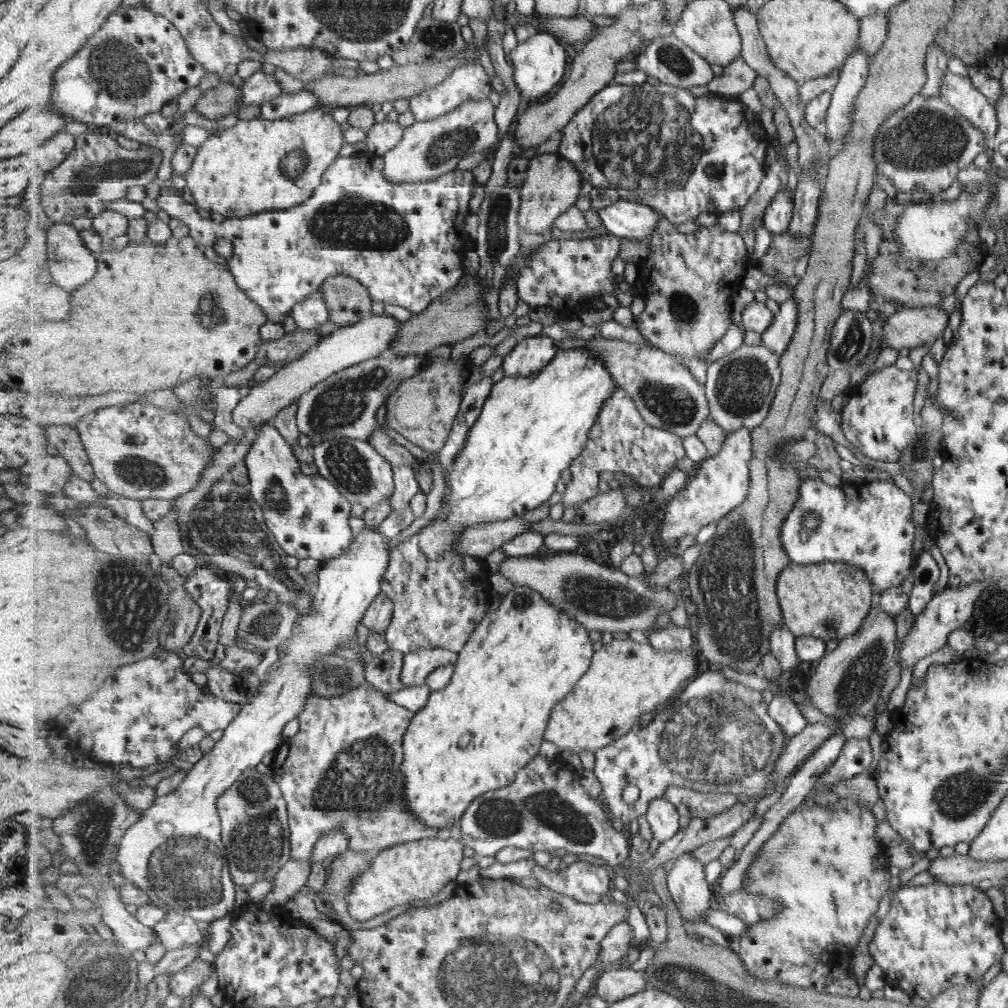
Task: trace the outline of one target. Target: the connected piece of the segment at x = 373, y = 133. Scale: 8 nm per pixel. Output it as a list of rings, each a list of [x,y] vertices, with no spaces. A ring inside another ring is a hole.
[[[383,121],[375,123],[366,133],[367,151],[383,157],[387,152],[393,151],[404,139],[403,126],[399,122]]]

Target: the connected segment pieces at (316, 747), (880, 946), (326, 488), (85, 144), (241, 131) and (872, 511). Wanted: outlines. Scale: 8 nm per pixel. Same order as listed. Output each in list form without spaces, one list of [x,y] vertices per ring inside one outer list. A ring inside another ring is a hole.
[[[366,680],[364,684],[361,684],[361,686],[341,697],[327,699],[322,698],[321,696],[311,696],[304,711],[299,715],[298,720],[300,728],[298,732],[293,737],[285,740],[281,745],[280,749],[282,754],[277,758],[276,762],[272,765],[272,768],[280,790],[284,793],[284,800],[288,800],[288,815],[291,832],[290,840],[292,841],[292,854],[290,858],[302,862],[310,861],[317,840],[331,829],[335,829],[335,827],[341,827],[341,829],[349,835],[349,849],[351,849],[351,852],[369,851],[373,853],[383,851],[401,843],[418,841],[427,837],[436,837],[440,829],[442,829],[429,828],[429,824],[425,824],[421,818],[413,816],[413,812],[409,810],[409,804],[405,804],[405,797],[407,797],[407,794],[405,794],[405,785],[408,784],[408,781],[405,780],[405,774],[403,772],[405,754],[404,738],[416,713],[409,711],[403,706],[399,706],[399,704],[389,702],[386,695],[387,694],[376,690],[373,687],[373,684],[370,684]]]
[[[936,882],[914,887],[903,885],[890,898],[889,912],[877,924],[868,948],[873,964],[880,967],[887,984],[903,989],[910,996],[916,994],[923,1001],[929,1001],[955,984],[982,978],[987,968],[995,964],[1005,952],[997,930],[999,918],[993,912],[989,898],[981,890],[973,888],[971,883]]]
[[[273,424],[262,426],[244,461],[249,468],[250,494],[261,506],[270,532],[287,555],[321,561],[347,552],[355,538],[349,526],[351,501],[323,475],[303,475],[293,445]]]
[[[89,131],[76,136],[76,148],[67,156],[67,159],[55,171],[47,174],[46,184],[39,187],[38,183],[32,183],[30,188],[24,190],[20,203],[25,204],[30,212],[40,212],[48,215],[54,223],[73,224],[77,217],[89,217],[94,219],[107,211],[107,207],[117,199],[124,200],[128,189],[142,185],[147,186],[151,182],[158,182],[157,172],[163,162],[163,154],[160,149],[141,147],[137,150],[127,150],[114,141],[114,132]]]
[[[320,109],[293,114],[283,120],[267,120],[261,116],[239,120],[236,125],[209,135],[199,146],[195,163],[185,174],[187,187],[200,211],[215,218],[242,218],[268,211],[295,209],[314,196],[325,172],[340,158],[339,152],[345,144],[341,123],[335,122],[331,112],[325,113]]]
[[[807,477],[801,483],[800,499],[787,519],[781,538],[791,561],[799,565],[824,562],[851,563],[864,569],[879,592],[899,585],[911,574],[911,500],[894,483],[867,482],[867,486],[829,486],[820,477]],[[807,514],[817,514],[821,523],[811,531],[803,525]]]

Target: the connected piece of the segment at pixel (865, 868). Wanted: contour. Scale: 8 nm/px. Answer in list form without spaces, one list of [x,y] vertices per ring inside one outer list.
[[[840,798],[835,806],[802,804],[787,816],[769,841],[763,843],[763,849],[757,851],[741,892],[779,899],[782,910],[771,919],[750,923],[743,937],[734,940],[751,976],[783,982],[793,988],[859,999],[860,986],[853,968],[853,950],[861,944],[865,928],[877,910],[877,902],[886,893],[891,880],[889,872],[877,872],[877,868],[887,868],[887,859],[875,840],[873,812],[865,808],[867,804],[847,798]]]

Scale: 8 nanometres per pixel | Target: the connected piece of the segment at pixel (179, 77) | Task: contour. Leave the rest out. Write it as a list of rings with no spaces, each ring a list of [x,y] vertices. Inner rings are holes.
[[[146,7],[141,8],[120,8],[117,12],[113,12],[109,16],[107,22],[101,26],[101,30],[96,32],[78,53],[63,63],[57,69],[55,82],[53,83],[53,94],[50,106],[58,112],[66,116],[68,119],[76,120],[78,122],[87,123],[90,127],[101,127],[114,129],[115,125],[124,121],[137,119],[142,121],[147,115],[159,112],[167,102],[178,100],[179,96],[191,88],[191,86],[199,86],[203,76],[207,73],[206,68],[201,64],[189,51],[189,45],[185,41],[182,32],[165,16],[161,16],[151,9]]]

